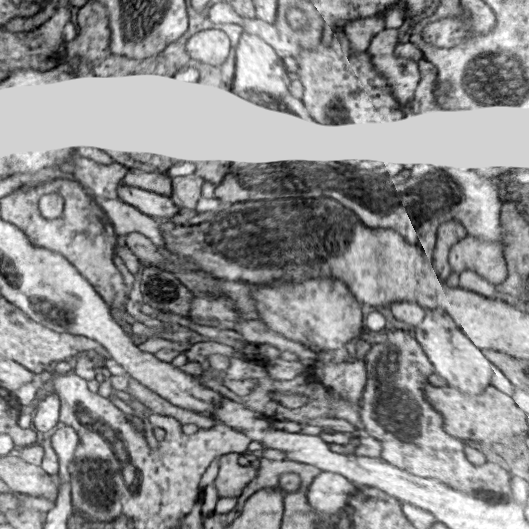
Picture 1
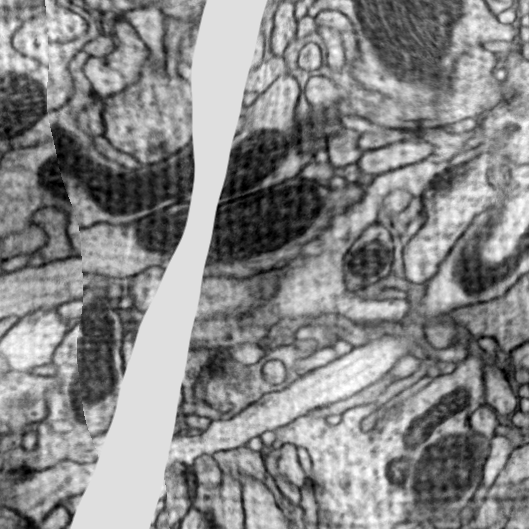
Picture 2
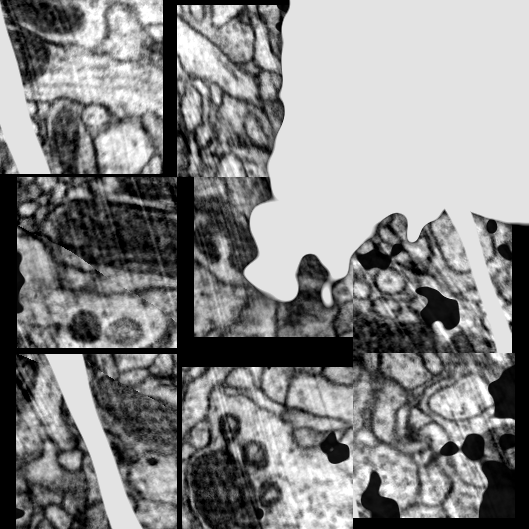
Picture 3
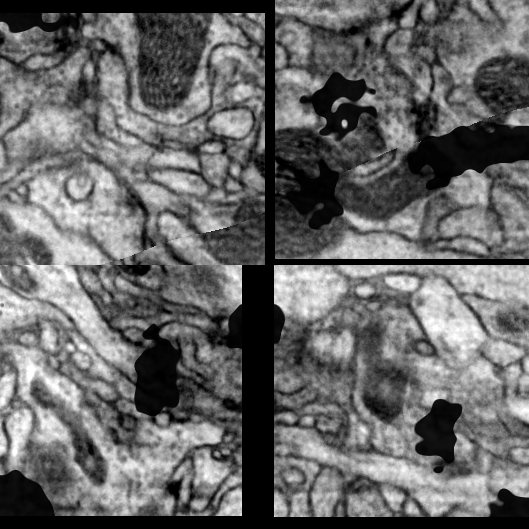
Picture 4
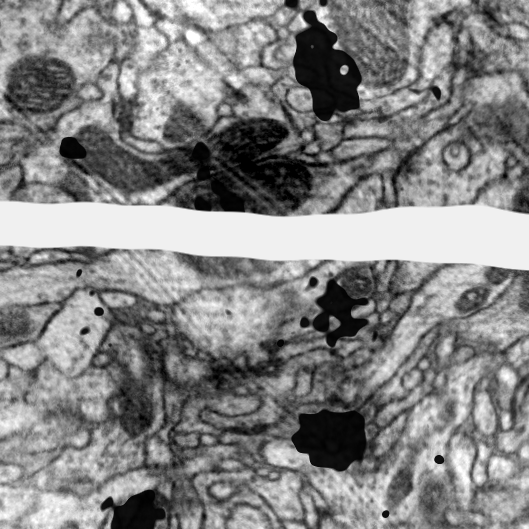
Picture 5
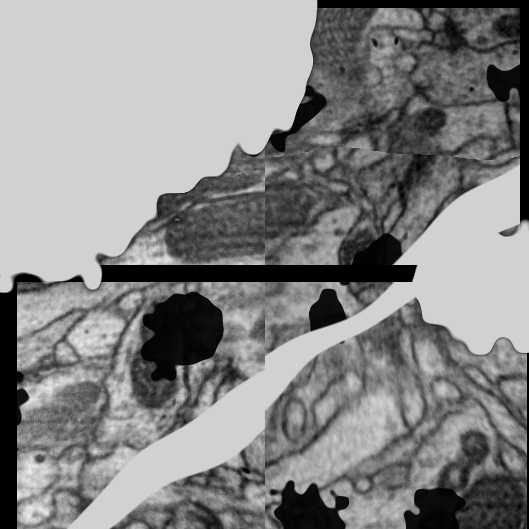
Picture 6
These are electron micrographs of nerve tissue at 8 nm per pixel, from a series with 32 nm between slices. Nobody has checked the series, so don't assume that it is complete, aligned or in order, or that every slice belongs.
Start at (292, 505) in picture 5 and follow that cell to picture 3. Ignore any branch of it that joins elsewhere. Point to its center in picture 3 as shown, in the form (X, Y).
(190, 107)

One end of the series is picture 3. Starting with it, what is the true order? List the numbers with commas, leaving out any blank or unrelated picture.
3, 6, 2, 1, 4, 5

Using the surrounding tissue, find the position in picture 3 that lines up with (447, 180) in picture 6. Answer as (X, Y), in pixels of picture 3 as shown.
(240, 192)

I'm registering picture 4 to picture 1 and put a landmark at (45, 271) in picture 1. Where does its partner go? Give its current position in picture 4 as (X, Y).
(73, 251)

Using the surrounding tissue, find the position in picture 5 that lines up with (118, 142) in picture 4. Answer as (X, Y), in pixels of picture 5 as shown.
(424, 113)

